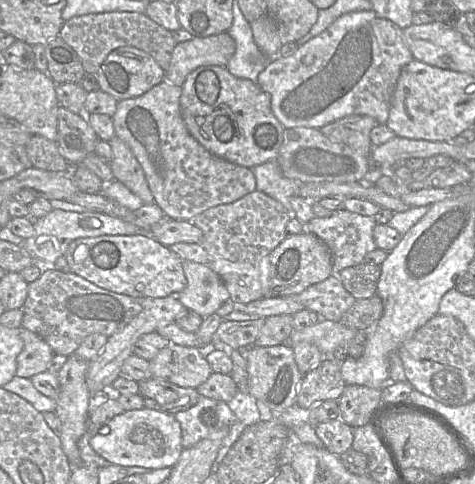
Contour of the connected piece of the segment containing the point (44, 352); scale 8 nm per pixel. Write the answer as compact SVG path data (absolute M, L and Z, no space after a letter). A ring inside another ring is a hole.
M20 327L20 337L24 342L23 349L17 357L16 375L30 378L48 370L54 355L52 348L40 336Z

